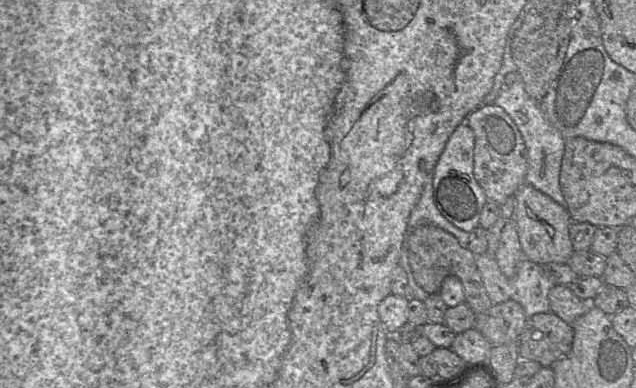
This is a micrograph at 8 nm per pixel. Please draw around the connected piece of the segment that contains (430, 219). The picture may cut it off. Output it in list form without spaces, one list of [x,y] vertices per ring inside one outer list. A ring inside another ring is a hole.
[[[431,180],[426,183],[418,202],[410,213],[408,219],[408,231],[421,225],[439,227],[452,234],[458,240],[460,245],[467,247],[469,233],[455,227],[445,219],[437,209],[434,203],[433,184]]]

